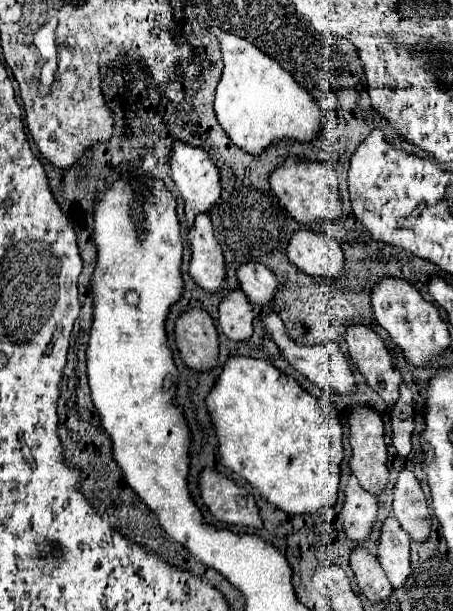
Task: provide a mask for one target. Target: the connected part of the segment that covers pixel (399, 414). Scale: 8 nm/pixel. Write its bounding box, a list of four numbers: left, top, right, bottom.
[390,383,414,457]

